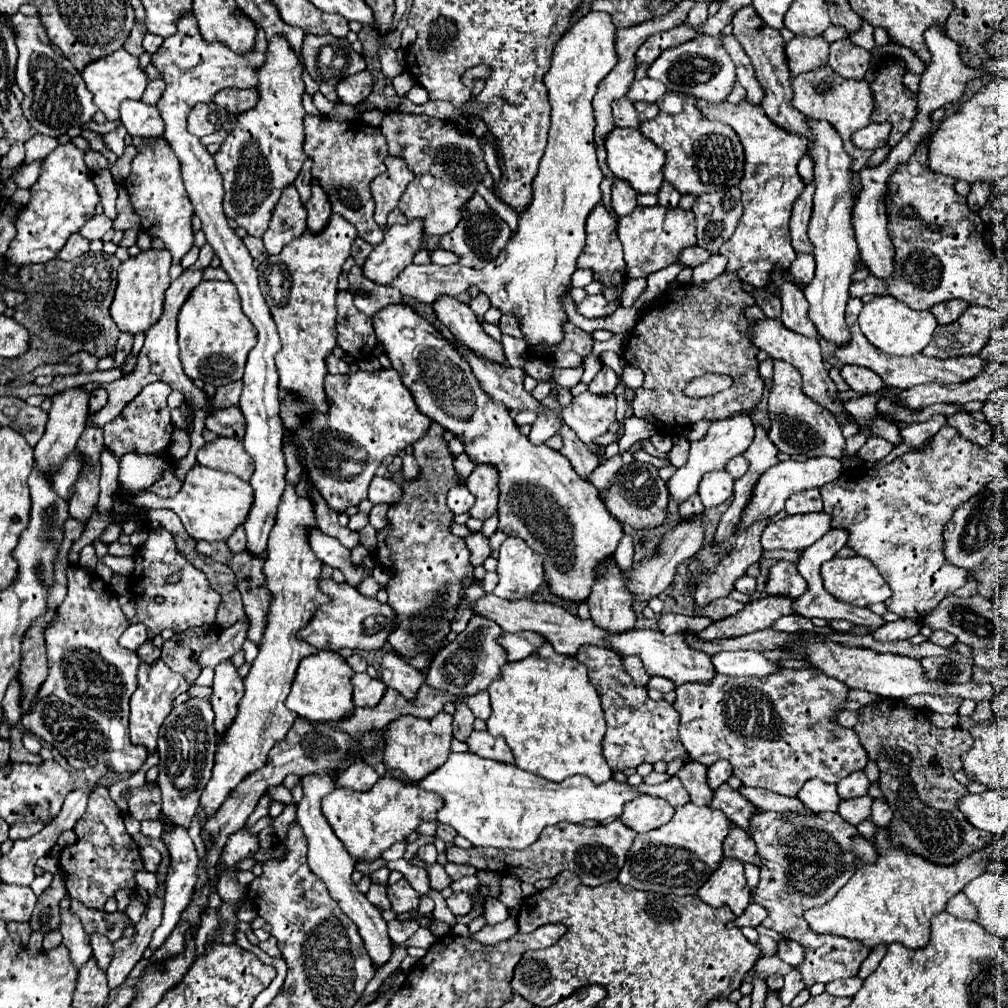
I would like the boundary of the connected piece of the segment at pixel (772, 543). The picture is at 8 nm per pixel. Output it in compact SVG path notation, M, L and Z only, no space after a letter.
M826 512L820 514L800 514L786 516L770 522L762 534L764 550L784 548L784 550L804 550L820 540L830 530L830 518Z

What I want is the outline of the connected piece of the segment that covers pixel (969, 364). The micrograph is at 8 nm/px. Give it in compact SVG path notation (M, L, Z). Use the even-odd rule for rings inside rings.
M850 298L848 306L846 306L846 324L848 330L852 334L852 340L848 344L848 348L836 348L836 358L844 364L856 364L856 366L864 366L870 368L872 372L876 372L884 384L898 388L898 390L908 390L914 388L918 384L926 384L926 382L938 382L938 384L952 384L952 382L966 382L970 380L974 374L978 374L984 366L980 356L958 356L958 358L946 358L946 360L938 360L938 358L928 358L924 354L918 356L890 356L886 352L878 352L876 348L870 348L870 342L866 340L866 336L862 336L860 328L858 328L858 314L862 310L862 300L860 298Z

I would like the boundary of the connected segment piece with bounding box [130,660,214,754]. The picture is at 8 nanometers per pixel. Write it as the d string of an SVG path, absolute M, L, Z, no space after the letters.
M156 660L152 666L142 662L140 670L138 670L138 688L130 700L130 740L132 740L132 744L140 744L148 750L148 754L154 754L158 748L156 746L158 730L160 730L162 722L168 718L168 714L172 712L174 698L182 692L188 692L188 688L192 688L192 686L212 687L213 678L214 669L206 667L194 683L188 684L182 674L176 674L170 668L166 668L166 664L162 664L162 660Z

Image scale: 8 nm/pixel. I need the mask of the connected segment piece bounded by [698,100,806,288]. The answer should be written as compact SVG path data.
M698 100L698 106L708 120L726 122L736 130L746 156L744 176L740 180L744 212L734 234L720 246L718 252L728 258L728 270L738 272L742 282L752 284L754 288L766 288L770 274L774 270L788 270L796 258L796 252L790 244L788 220L794 200L804 190L804 182L796 170L796 164L806 154L806 140L778 128L760 106L748 102L734 106L730 102L710 104L706 100Z

